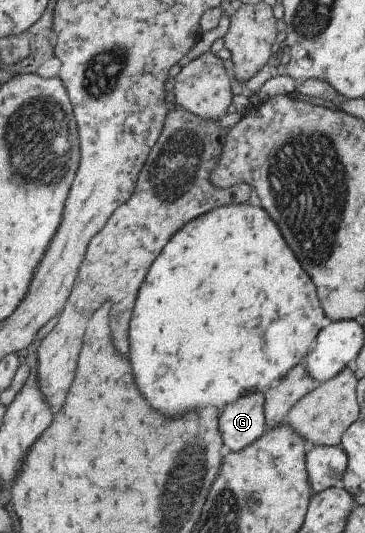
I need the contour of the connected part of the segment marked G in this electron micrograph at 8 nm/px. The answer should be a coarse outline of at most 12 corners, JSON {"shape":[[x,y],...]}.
{"shape":[[263,390],[231,402],[223,442],[245,450],[268,430]]}

